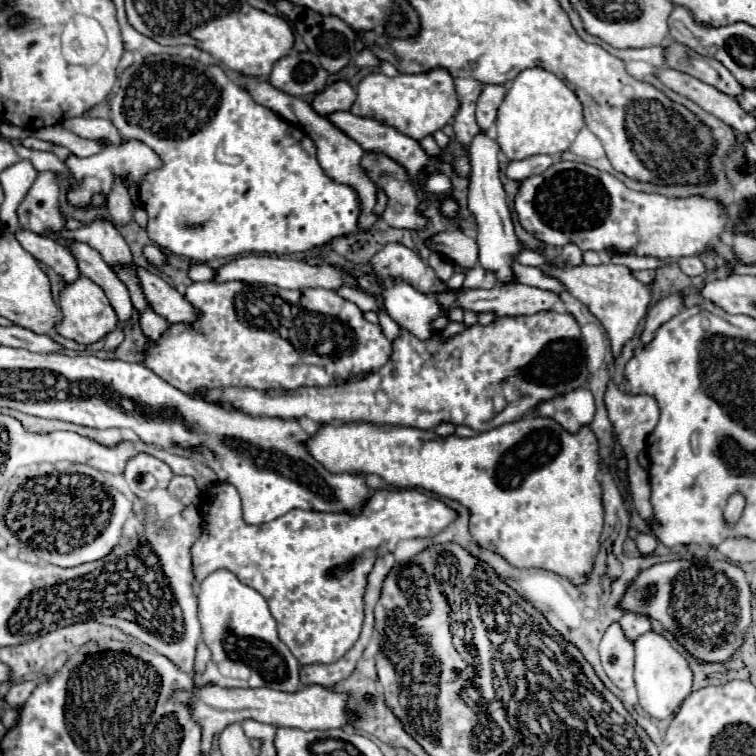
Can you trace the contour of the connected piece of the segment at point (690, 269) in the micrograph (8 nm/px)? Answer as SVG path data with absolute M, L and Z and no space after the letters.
M688 256L688 258L680 258L680 266L682 272L688 276L702 276L706 274L706 266L698 256Z

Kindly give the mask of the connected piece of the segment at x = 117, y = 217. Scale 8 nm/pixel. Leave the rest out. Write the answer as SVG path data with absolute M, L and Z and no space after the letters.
M118 180L116 186L112 188L112 192L108 194L108 212L110 212L110 218L114 224L118 226L126 226L134 220L134 204L128 196L128 190L126 186Z

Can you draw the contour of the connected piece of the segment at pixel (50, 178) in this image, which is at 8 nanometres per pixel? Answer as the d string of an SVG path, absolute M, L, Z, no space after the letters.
M40 172L30 192L18 208L18 220L32 232L58 232L64 228L64 218L58 204L58 184L54 172Z

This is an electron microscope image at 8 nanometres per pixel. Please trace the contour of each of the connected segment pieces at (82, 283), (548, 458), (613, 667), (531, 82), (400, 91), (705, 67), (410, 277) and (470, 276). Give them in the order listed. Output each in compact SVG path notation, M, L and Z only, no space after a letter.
M82 276L74 284L66 286L66 290L60 294L60 308L64 312L64 320L56 328L56 332L64 338L74 340L76 344L82 344L82 346L88 346L88 344L102 340L106 334L110 334L118 326L116 312L112 310L104 290L86 276Z
M526 416L526 418L514 420L510 424L502 424L498 428L492 428L490 432L480 432L480 434L476 434L472 438L458 438L458 436L440 438L432 430L402 428L402 426L382 426L382 424L370 424L370 422L350 422L350 424L346 422L346 424L320 424L316 428L316 432L304 442L304 446L314 456L314 460L320 462L332 474L342 474L342 472L346 472L346 474L376 474L388 486L394 486L394 488L422 488L422 490L428 490L432 494L438 494L442 498L450 498L450 500L460 502L462 506L466 506L470 510L470 534L472 534L472 538L482 548L502 556L514 568L520 568L520 570L530 570L530 568L550 570L554 574L560 574L560 576L568 578L574 586L582 586L582 584L586 584L590 580L594 560L596 560L596 554L600 550L600 532L602 532L604 508L602 508L602 488L600 488L600 482L596 480L596 476L600 472L598 442L596 442L596 436L592 436L592 430L588 426L580 428L578 434L568 434L558 422L554 422L550 418Z
M610 624L600 642L600 658L608 678L622 690L632 688L632 668L634 668L634 652L632 642L626 638L620 624Z
M528 68L514 78L498 110L496 142L508 160L524 160L534 154L554 156L566 152L582 128L584 116L578 96L556 74L544 68Z
M436 68L426 74L398 74L394 78L388 78L382 72L368 74L358 84L356 92L358 98L350 108L352 114L386 122L398 132L416 140L422 140L450 124L460 108L460 100L454 90L454 80L442 68Z
M670 44L668 46L668 56L670 56L670 66L674 66L680 72L686 72L698 80L702 80L704 84L714 86L716 90L736 98L740 94L744 94L744 86L740 86L736 82L736 78L718 62L706 56L700 56L696 52L692 52L690 48L684 48L682 44Z
M386 244L374 258L372 268L382 284L394 284L398 280L410 282L420 292L446 290L444 282L436 280L432 268L426 260L422 260L414 250L404 244Z
M476 266L476 268L470 268L466 272L466 278L464 278L462 286L468 288L468 290L474 290L474 288L488 290L488 288L494 288L496 284L498 284L498 280L496 280L496 276L492 276L492 272Z

